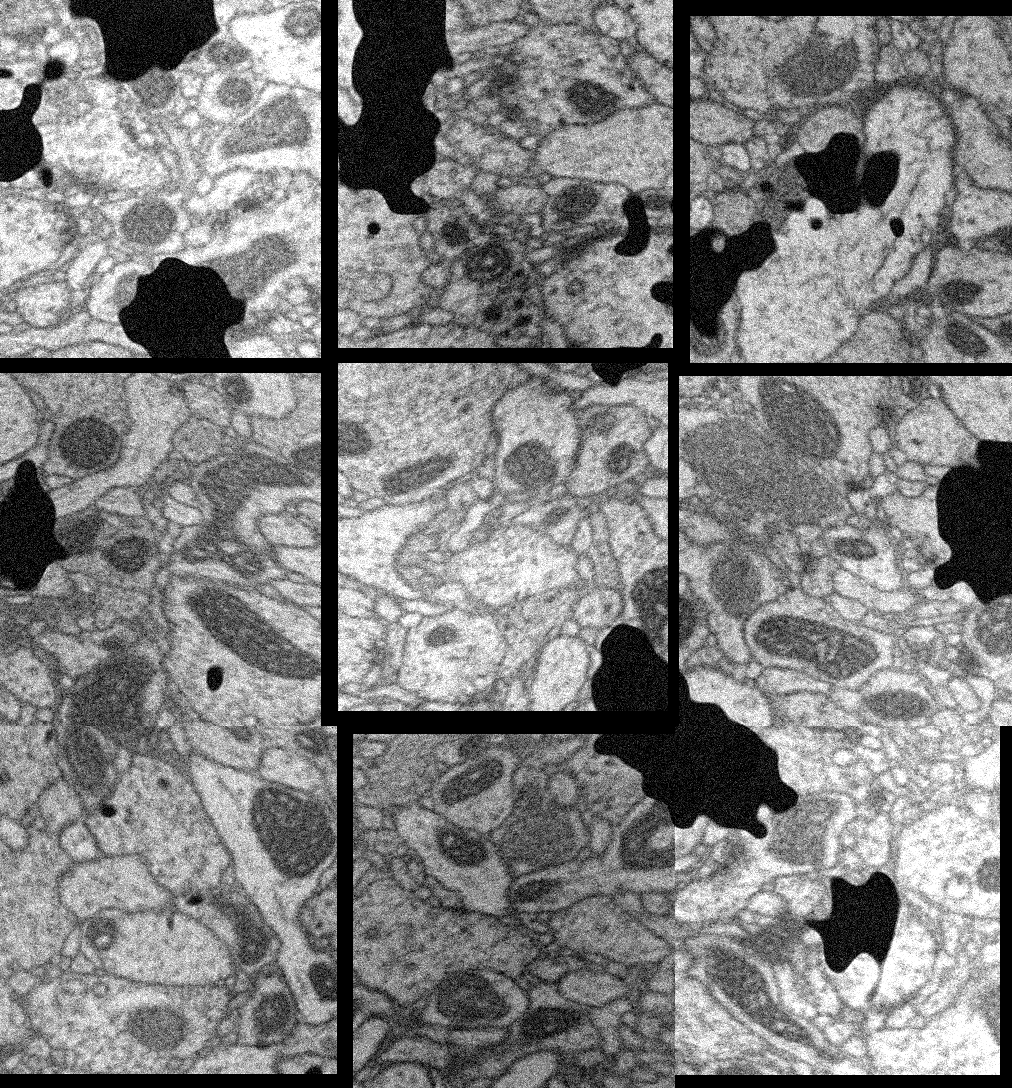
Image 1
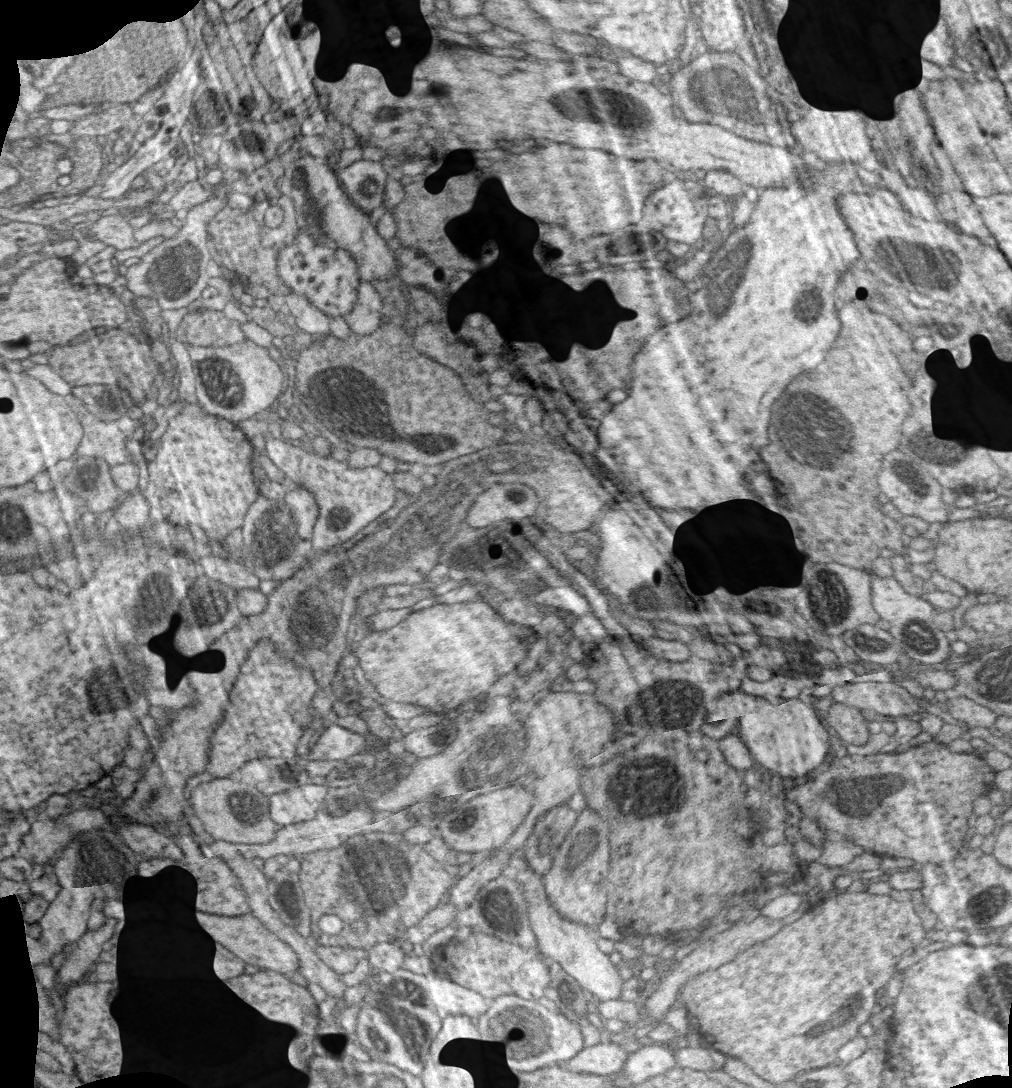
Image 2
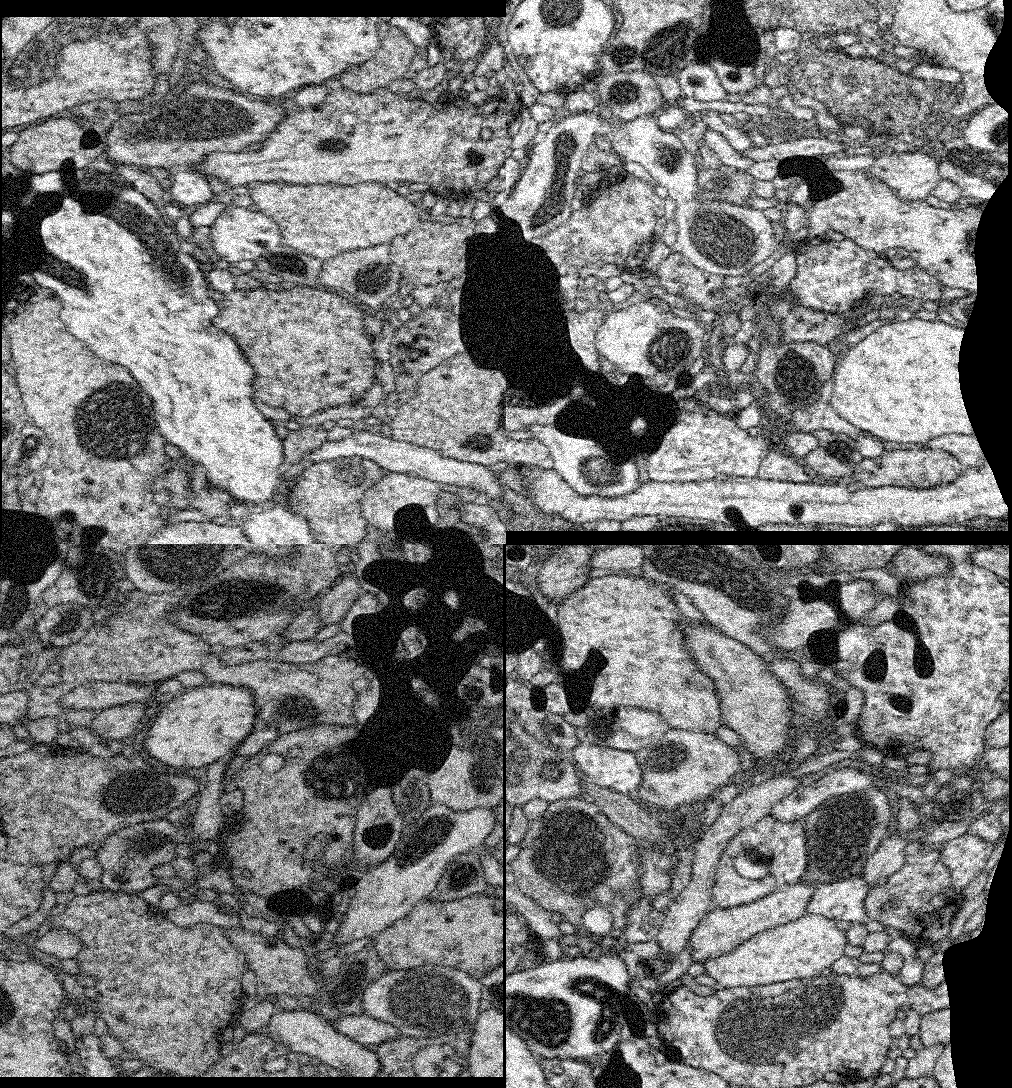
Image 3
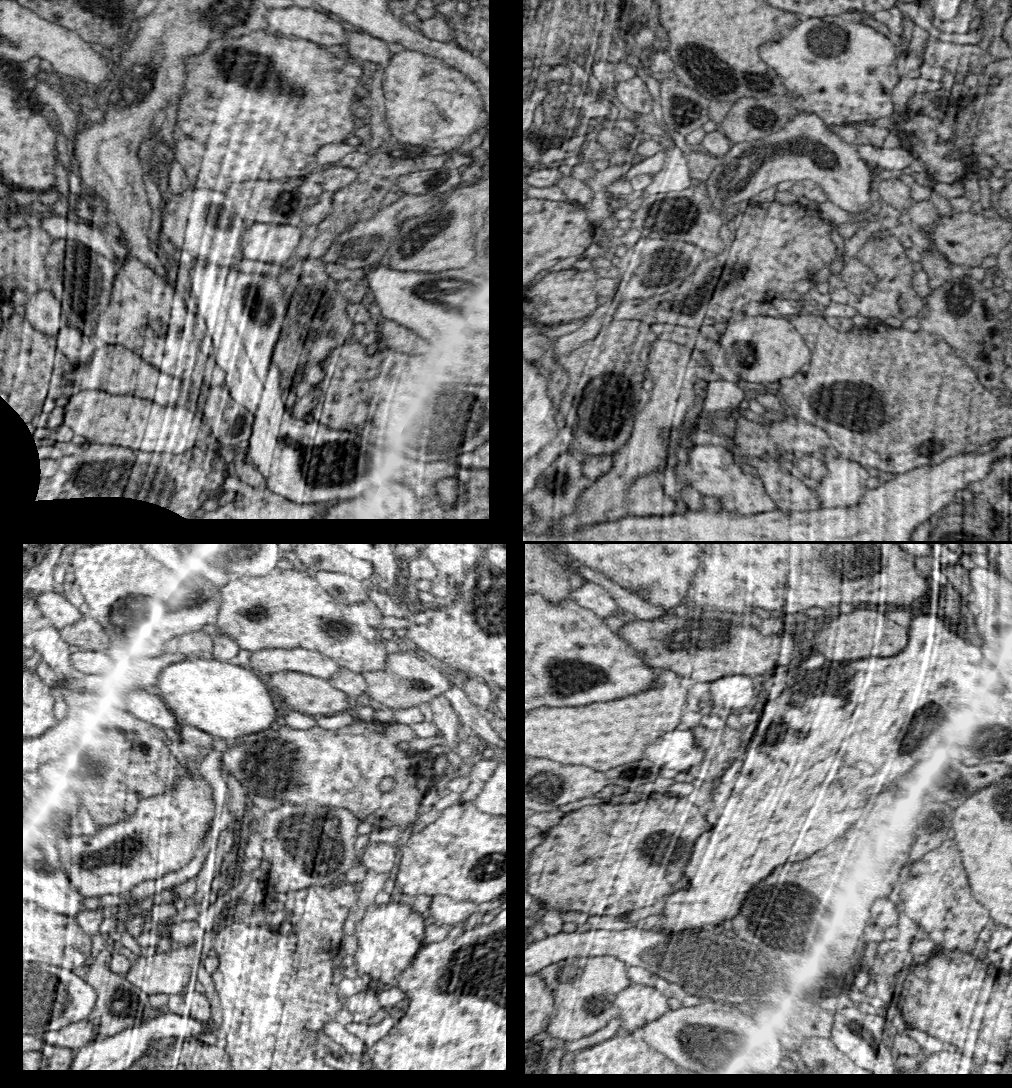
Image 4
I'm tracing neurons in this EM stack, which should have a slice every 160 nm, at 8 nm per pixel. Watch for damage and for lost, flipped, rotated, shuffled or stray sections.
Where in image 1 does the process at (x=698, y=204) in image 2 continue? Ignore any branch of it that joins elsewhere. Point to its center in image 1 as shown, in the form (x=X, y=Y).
(x=697, y=213)

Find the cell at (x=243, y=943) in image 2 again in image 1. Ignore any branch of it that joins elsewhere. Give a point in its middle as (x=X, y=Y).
(x=131, y=884)

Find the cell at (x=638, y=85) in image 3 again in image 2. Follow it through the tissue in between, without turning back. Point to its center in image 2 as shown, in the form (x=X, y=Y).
(x=249, y=146)

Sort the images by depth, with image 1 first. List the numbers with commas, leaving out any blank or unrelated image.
1, 4, 3, 2

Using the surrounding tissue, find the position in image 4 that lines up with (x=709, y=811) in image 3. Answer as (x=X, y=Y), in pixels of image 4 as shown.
(x=194, y=280)

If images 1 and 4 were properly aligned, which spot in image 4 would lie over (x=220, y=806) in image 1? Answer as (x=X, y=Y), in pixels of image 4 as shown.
(x=197, y=288)

